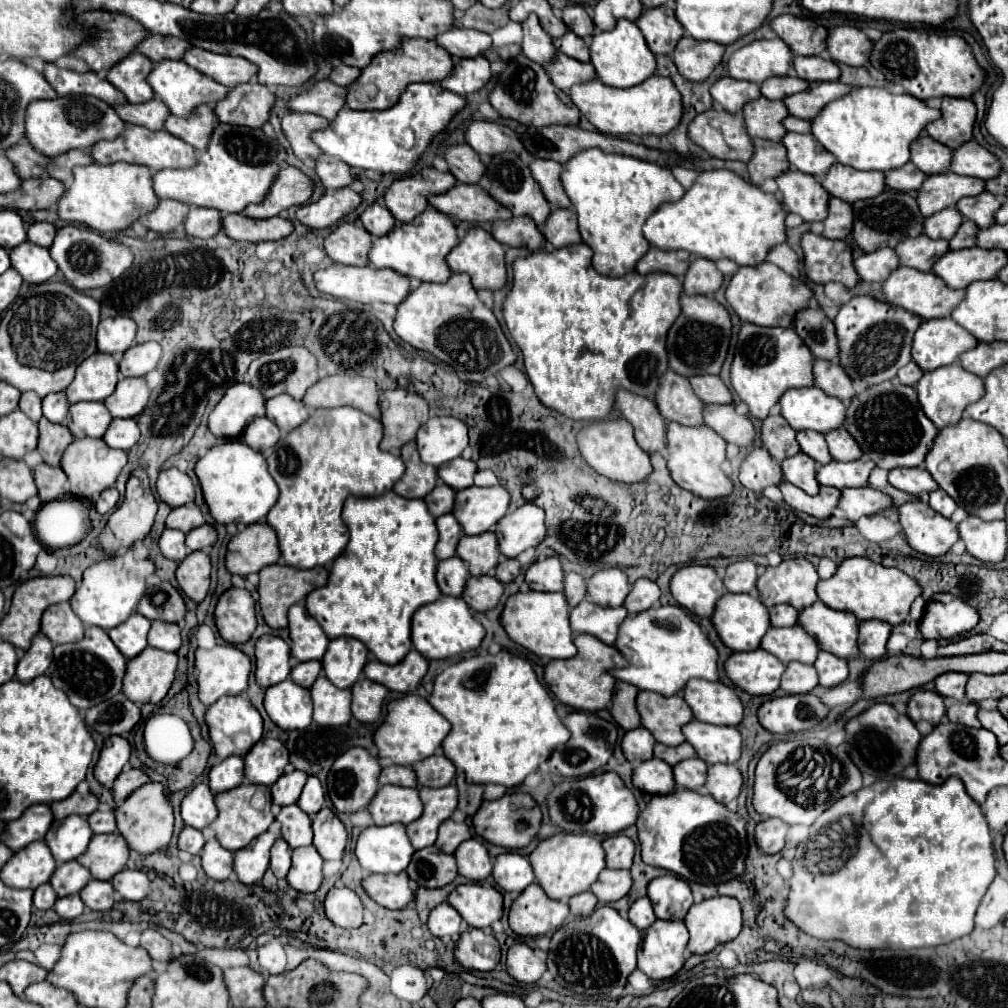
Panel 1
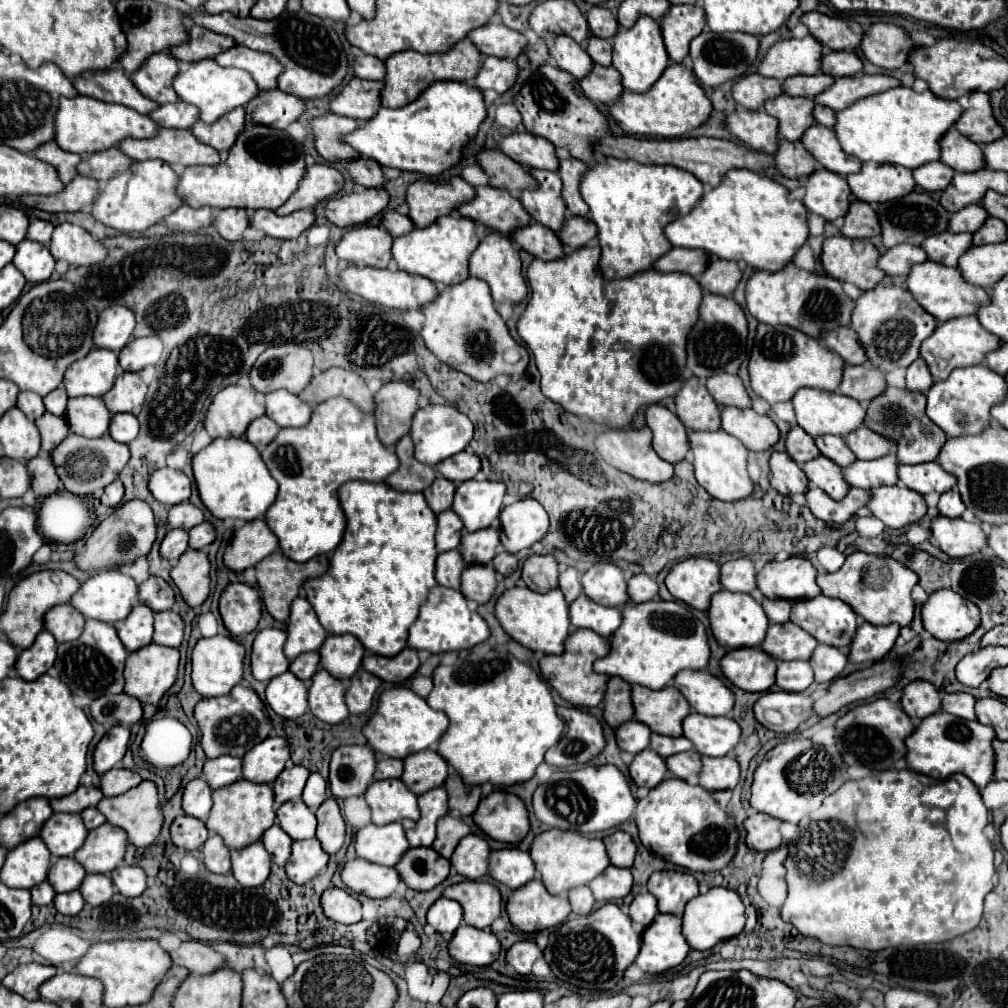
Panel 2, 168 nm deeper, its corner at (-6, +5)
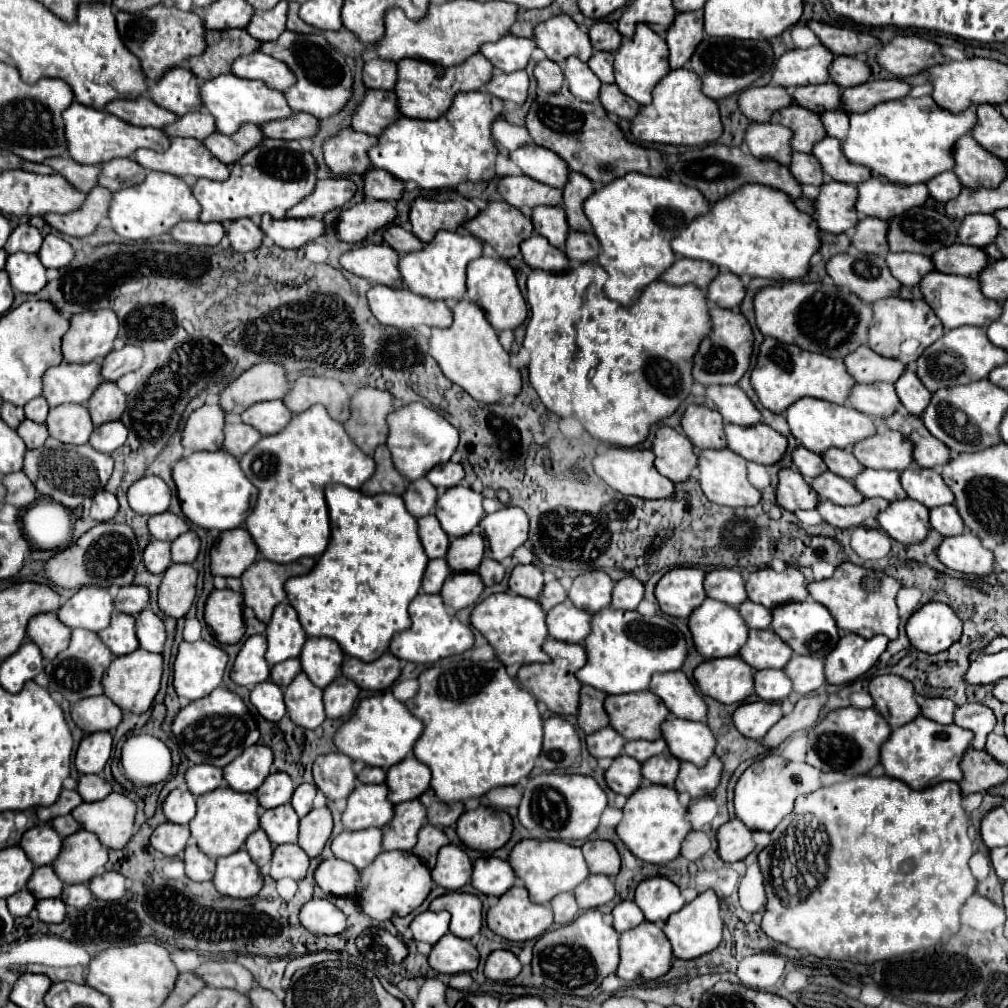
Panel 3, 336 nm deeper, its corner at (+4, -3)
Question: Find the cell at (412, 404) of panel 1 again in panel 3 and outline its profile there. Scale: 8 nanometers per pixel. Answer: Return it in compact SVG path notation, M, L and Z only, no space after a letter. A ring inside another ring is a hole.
M359 388L351 398L351 416L343 422L349 438L371 456L387 436L387 412L393 412L393 396L377 388Z

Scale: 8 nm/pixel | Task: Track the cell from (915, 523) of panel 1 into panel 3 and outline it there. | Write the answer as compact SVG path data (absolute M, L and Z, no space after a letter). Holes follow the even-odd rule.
M959 534L943 538L939 546L939 560L961 574L989 576L995 572L995 558L991 550L983 548L981 540L975 534Z

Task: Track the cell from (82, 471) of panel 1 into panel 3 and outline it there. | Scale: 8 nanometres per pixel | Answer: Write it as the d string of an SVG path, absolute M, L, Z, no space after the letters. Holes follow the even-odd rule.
M47 438L43 448L25 452L23 470L27 478L33 482L39 496L57 500L65 508L77 508L83 504L85 498L93 498L99 490L105 488L113 472L113 460L109 454L93 450L89 444L75 446L75 444L63 444L55 438Z

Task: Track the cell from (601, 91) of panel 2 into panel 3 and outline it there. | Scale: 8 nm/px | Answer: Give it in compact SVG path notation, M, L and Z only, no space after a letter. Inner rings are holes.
M603 84L601 92L599 92L599 102L603 104L603 108L609 114L615 114L623 120L631 120L635 118L635 114L639 112L639 104L635 100L629 100L629 96L625 96L615 84Z

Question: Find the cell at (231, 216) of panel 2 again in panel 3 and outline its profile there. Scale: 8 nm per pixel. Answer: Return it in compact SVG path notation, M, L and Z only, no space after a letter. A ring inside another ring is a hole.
M241 218L227 226L227 238L235 252L253 252L261 246L265 234L251 218Z

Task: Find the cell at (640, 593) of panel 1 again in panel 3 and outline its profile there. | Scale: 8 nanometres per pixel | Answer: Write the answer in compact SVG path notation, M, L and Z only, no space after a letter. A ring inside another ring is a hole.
M627 576L619 582L615 582L613 592L611 592L611 608L615 610L635 610L637 604L643 598L643 584L633 578Z

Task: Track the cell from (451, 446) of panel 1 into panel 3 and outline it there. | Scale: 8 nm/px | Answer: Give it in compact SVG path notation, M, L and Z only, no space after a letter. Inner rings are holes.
M411 402L411 404L405 404L397 410L393 410L387 416L387 426L389 426L389 434L387 434L385 444L391 452L391 460L395 462L395 468L407 480L419 480L433 466L447 462L459 444L457 428L453 424L449 424L433 408L427 408L423 402Z

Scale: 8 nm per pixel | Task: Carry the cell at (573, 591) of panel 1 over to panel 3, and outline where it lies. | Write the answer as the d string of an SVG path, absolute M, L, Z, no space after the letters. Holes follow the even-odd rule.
M551 580L551 582L547 582L547 584L543 586L543 592L541 592L541 596L539 596L539 604L541 604L541 608L543 608L545 612L549 612L555 604L563 602L565 598L567 598L567 592L565 592L565 588L559 584L559 580Z

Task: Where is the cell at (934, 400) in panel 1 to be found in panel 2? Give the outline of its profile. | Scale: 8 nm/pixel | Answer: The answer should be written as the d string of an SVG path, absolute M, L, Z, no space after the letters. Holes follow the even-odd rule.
M983 364L955 368L949 378L935 380L933 386L927 390L927 416L947 432L947 436L963 436L963 434L977 434L989 424L989 410L993 404L1005 398L1007 384L1005 378L995 374Z

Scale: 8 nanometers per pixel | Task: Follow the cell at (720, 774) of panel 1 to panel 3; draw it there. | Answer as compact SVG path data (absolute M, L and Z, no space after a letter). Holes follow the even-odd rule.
M711 756L705 766L681 762L679 776L675 780L675 790L691 794L691 798L707 796L717 788L719 778L721 778L721 770L723 770L723 764L717 756Z

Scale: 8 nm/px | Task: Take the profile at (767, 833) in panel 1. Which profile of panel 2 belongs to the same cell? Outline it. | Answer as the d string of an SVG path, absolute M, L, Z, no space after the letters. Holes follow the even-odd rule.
M751 814L745 820L749 846L759 850L759 852L777 850L781 846L779 826L781 826L781 820L769 816L769 814Z

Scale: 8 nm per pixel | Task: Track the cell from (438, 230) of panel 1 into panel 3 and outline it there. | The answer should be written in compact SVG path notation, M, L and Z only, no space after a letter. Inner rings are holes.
M441 230L433 242L425 244L423 250L409 252L399 260L399 272L403 276L405 286L419 294L427 296L429 300L463 300L467 286L465 286L465 268L469 262L483 256L483 242L475 236L447 232Z

